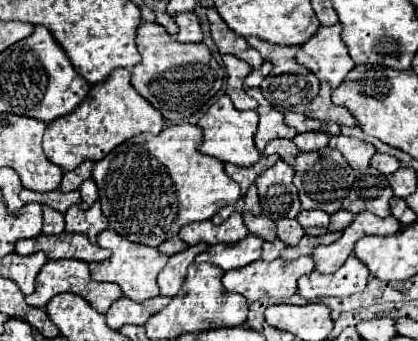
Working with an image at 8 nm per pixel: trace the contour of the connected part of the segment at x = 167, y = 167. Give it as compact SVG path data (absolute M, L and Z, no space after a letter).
M176 124L158 136L140 134L116 146L92 168L102 212L114 232L130 242L158 246L178 234L184 224L210 220L220 208L240 198L240 186L224 172L224 164L198 152L202 128Z

